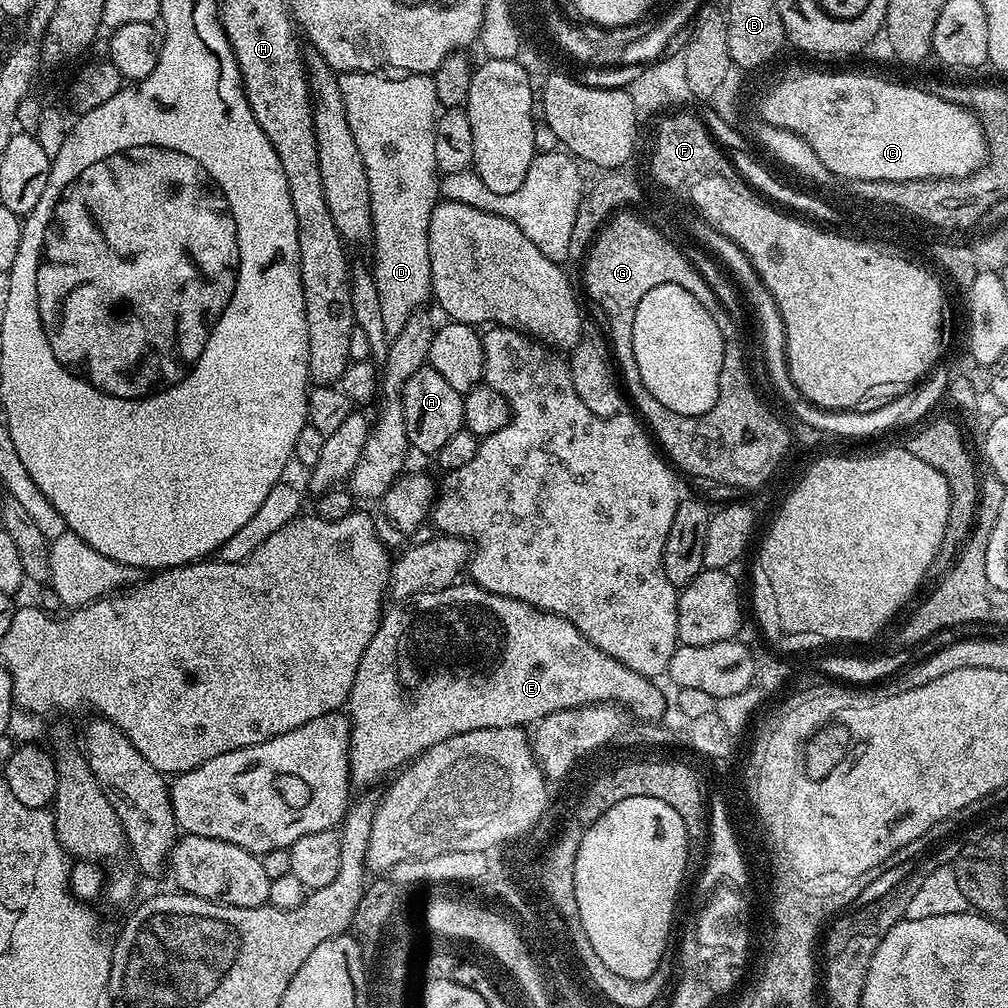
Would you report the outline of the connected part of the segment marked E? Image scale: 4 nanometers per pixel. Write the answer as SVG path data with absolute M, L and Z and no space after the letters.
M457 582L437 592L419 592L406 600L393 603L383 613L378 630L374 638L370 638L370 646L366 646L366 654L362 654L362 662L358 662L358 674L354 674L354 686L350 690L346 701L346 715L352 721L352 737L348 751L348 775L351 783L360 790L368 790L375 780L383 778L387 772L395 773L405 765L421 756L430 746L438 742L446 742L446 738L454 738L470 730L486 730L487 728L523 728L526 723L541 721L545 716L554 714L558 710L567 708L582 708L586 704L615 704L629 713L637 716L640 722L656 722L659 716L666 712L663 694L658 686L649 677L638 674L622 662L610 658L598 646L594 646L582 633L577 630L566 618L553 612L543 612L514 598L506 598L502 594L494 594L490 590L480 588L471 582Z

